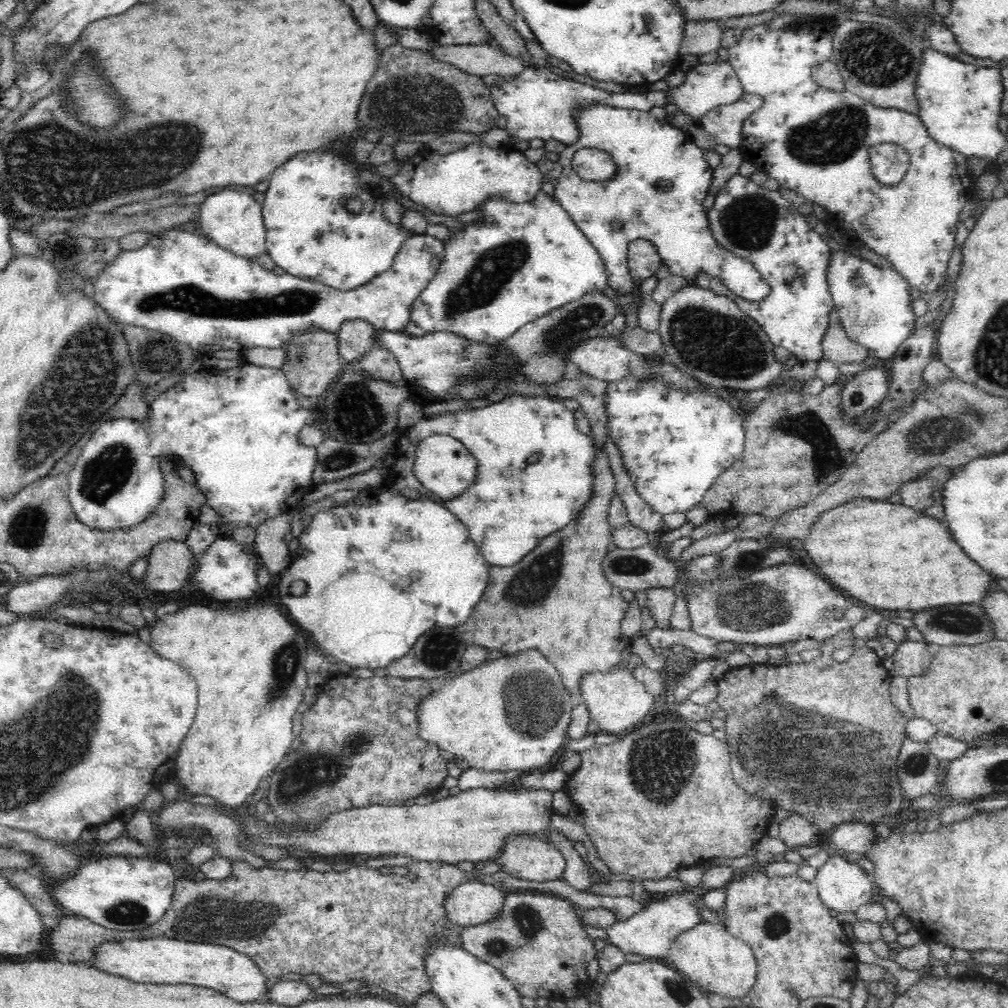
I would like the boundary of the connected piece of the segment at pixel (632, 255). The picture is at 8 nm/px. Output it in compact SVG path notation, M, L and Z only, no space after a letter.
M636 239L628 246L628 263L633 284L640 286L643 280L657 274L663 264L656 245L650 240Z

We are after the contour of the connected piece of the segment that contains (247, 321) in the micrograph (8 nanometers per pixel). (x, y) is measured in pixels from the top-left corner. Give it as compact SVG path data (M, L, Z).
M192 229L191 232L156 231L146 246L122 252L112 264L102 269L93 284L93 299L116 322L170 334L174 340L190 345L196 354L218 350L236 350L242 354L250 348L283 347L290 337L312 328L337 334L346 322L352 320L367 321L379 332L403 331L411 322L410 312L414 300L434 278L444 256L442 240L434 236L412 234L404 240L392 267L386 272L358 288L343 291L286 272L278 276L256 261L252 262L252 259L220 248L204 235L192 232Z

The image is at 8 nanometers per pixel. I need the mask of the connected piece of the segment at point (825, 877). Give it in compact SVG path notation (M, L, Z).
M840 855L828 858L826 863L817 870L813 883L818 889L820 900L830 910L836 912L856 912L861 906L874 902L877 897L872 877L856 862L852 863Z

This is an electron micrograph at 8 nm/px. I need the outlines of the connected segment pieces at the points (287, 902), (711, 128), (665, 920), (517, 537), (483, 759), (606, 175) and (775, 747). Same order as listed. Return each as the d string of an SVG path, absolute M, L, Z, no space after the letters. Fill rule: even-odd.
M398 854L393 855L381 855L380 857L372 858L370 857L365 861L364 865L361 866L350 866L349 869L342 872L332 871L332 872L318 872L310 869L299 869L299 870L285 870L271 867L262 867L257 869L250 865L246 861L237 860L232 865L232 874L228 878L223 878L222 880L214 879L203 879L199 882L194 881L194 879L189 880L186 878L178 878L174 884L175 890L172 896L172 902L168 906L168 910L164 916L156 924L148 926L148 928L143 928L139 931L115 931L110 930L109 928L100 926L86 917L78 916L66 916L60 920L60 924L54 928L54 930L48 929L46 932L46 942L51 944L52 950L54 950L54 958L52 960L58 960L63 963L69 963L74 961L83 962L85 965L92 964L92 960L95 958L95 951L101 946L100 944L106 944L106 942L122 942L122 940L144 940L148 938L156 937L166 937L174 938L176 940L185 940L190 942L202 942L204 944L217 944L221 946L226 946L244 954L252 959L254 963L258 964L258 967L262 969L262 973L270 977L282 977L284 974L290 974L290 972L298 973L301 975L306 974L318 974L321 978L324 978L324 982L333 983L333 982L348 982L352 978L366 978L366 976L380 976L378 978L366 978L368 984L378 984L380 988L384 988L386 996L394 996L398 1004L408 1004L412 1006L418 1000L418 997L422 993L427 993L431 990L431 982L429 981L429 976L425 971L425 960L428 958L428 952L430 952L430 947L433 947L440 939L446 939L446 941L454 941L454 943L461 944L461 925L454 924L449 916L446 914L444 908L444 901L446 897L450 894L450 891L453 888L456 888L460 883L465 883L466 881L478 881L481 874L494 874L500 870L498 864L494 864L493 861L485 863L483 869L473 869L472 872L466 872L464 870L458 870L456 865L448 864L447 862L440 862L433 860L428 862L427 860L416 860L410 858L410 856L402 856ZM382 866L404 866L410 874L407 875L398 875L396 873L390 874L381 874L378 869Z
M744 93L744 96L734 104L724 104L712 108L700 120L700 126L712 135L716 142L738 148L742 140L742 127L746 118L764 104L764 99L758 95Z
M689 890L681 893L672 892L672 895L665 900L647 903L640 912L632 914L630 918L623 921L616 920L614 924L606 928L607 936L626 955L637 954L646 956L647 959L665 961L674 940L682 932L702 923L700 909L698 909L698 904L701 901L702 897L696 896L694 892L689 892Z
M538 395L537 397L510 396L510 398L504 398L504 400L496 402L496 404L490 404L490 406L486 406L486 408L465 407L454 412L450 411L438 414L434 417L427 417L424 418L424 420L420 420L418 424L414 424L414 426L406 429L400 436L400 442L398 442L396 453L388 466L394 466L394 470L396 470L396 472L398 472L398 474L406 480L406 486L408 486L408 488L416 488L416 490L420 490L420 494L422 494L421 498L426 498L426 492L428 492L428 490L424 488L424 486L420 486L420 488L418 488L418 477L414 474L413 466L415 462L415 452L421 440L424 440L425 438L428 438L428 436L432 436L434 434L446 434L458 439L460 442L465 444L465 447L469 449L469 451L476 457L476 461L478 461L479 468L477 469L474 484L472 484L470 488L464 490L460 496L454 497L452 500L446 500L446 502L442 503L446 506L446 508L450 508L450 512L453 512L456 517L460 518L462 524L468 528L470 538L478 544L480 552L482 552L482 554L484 554L484 558L490 562L489 565L509 567L516 564L518 560L522 560L522 556L526 556L528 552L532 552L532 550L538 546L538 543L541 540L544 540L546 536L551 535L553 532L559 531L571 520L574 520L578 516L578 513L581 513L582 508L585 507L587 500L591 497L594 480L592 464L594 464L596 456L596 445L592 440L592 436L590 437L589 435L586 435L578 430L578 427L576 427L576 421L574 421L574 412L564 406L563 402L555 401L550 397L543 395ZM534 454L538 454L538 462L530 464L530 462L528 462L528 458L532 458Z
M538 648L515 655L484 661L470 672L447 678L440 690L422 698L418 706L420 737L440 749L484 771L518 770L532 772L547 764L562 744L567 743L571 713L578 704L563 684L561 674L546 660Z
M580 148L572 160L574 172L586 182L608 182L616 174L610 153L598 148Z
M846 629L840 631L832 638L821 641L821 645L818 648L821 651L820 656L814 657L814 660L803 660L798 664L790 662L787 665L780 666L750 663L740 668L730 667L729 671L724 673L724 678L717 680L718 697L715 702L720 705L720 709L724 710L727 715L724 722L726 730L725 742L730 750L731 771L736 784L760 799L771 800L776 808L782 807L786 811L804 816L821 832L843 823L874 824L879 820L888 820L886 816L882 816L886 812L892 812L892 814L888 814L888 816L896 818L896 820L892 818L892 821L902 821L912 817L910 800L905 798L896 774L897 756L900 754L902 744L908 736L905 728L907 717L891 701L891 679L886 662L878 657L870 647L854 649L852 656L844 662L838 662L832 657L832 653L838 648L844 648L844 646L852 646L854 648L854 642L856 642L856 637L854 637L852 629Z

